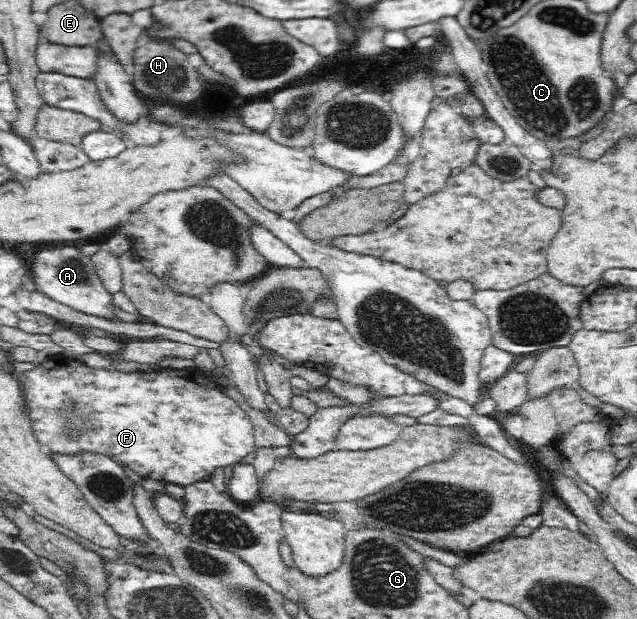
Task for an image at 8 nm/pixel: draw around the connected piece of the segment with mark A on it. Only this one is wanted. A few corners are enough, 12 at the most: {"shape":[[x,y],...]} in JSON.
{"shape":[[63,246],[37,252],[39,291],[85,314],[116,318],[91,257]]}

